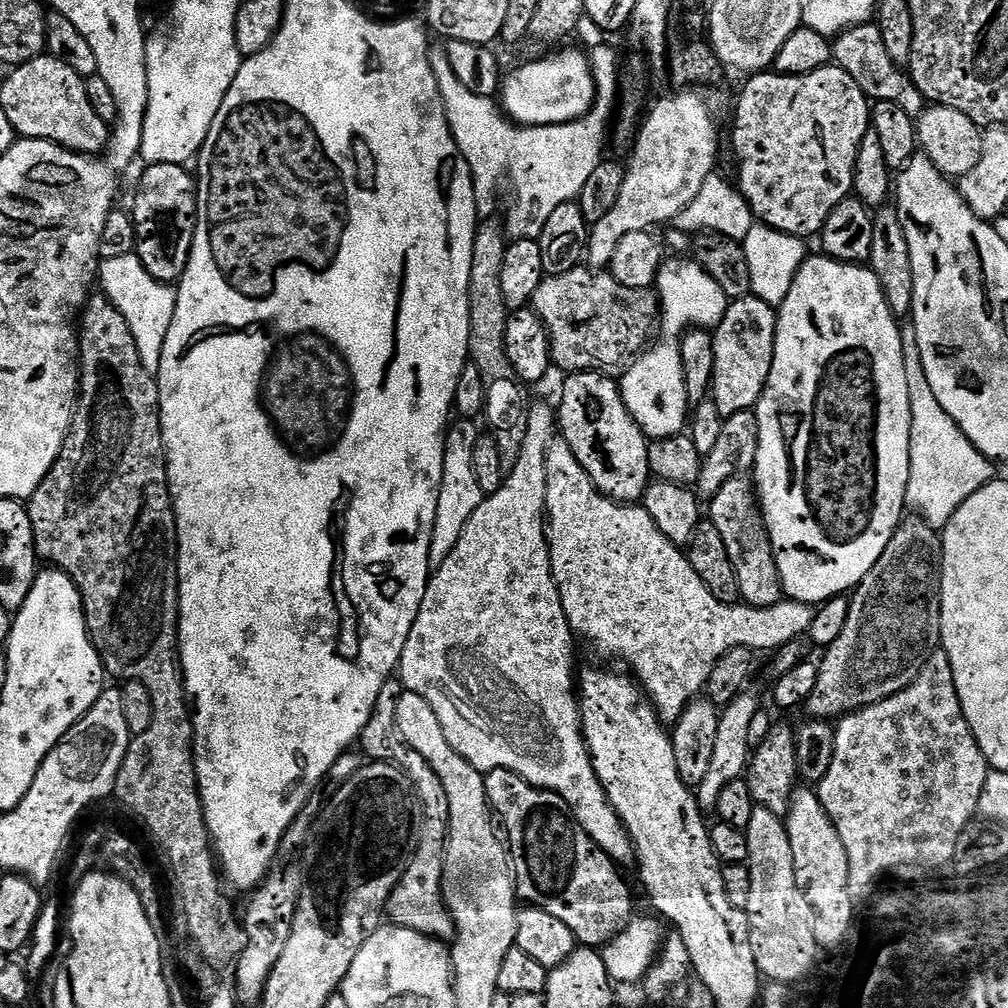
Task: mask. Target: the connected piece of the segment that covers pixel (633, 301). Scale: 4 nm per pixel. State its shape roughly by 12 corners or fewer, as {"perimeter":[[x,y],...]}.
{"perimeter":[[588,266],[530,306],[564,374],[612,374],[649,347],[655,291]]}

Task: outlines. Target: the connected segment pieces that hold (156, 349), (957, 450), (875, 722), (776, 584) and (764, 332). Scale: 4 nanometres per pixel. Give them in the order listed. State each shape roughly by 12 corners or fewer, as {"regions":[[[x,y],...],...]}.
{"regions":[[[135,254],[101,260],[98,284],[126,318],[142,366],[160,369],[176,288]],[[902,328],[910,386],[906,504],[943,530],[993,461],[942,410]],[[933,652],[835,725],[850,894],[952,864],[988,784]],[[730,478],[711,499],[752,608],[785,599],[753,481]],[[751,294],[714,329],[712,396],[755,409],[770,378],[777,309]]]}

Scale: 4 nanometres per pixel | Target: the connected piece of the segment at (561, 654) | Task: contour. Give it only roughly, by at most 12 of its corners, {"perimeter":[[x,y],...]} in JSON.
{"perimeter":[[558,412],[431,573],[398,679],[446,742],[632,838],[546,531]]}

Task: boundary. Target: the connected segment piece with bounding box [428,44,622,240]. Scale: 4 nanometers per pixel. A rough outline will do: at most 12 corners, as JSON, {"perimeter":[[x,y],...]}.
{"perimeter":[[594,45],[596,98],[521,126],[429,47],[477,213],[508,183],[507,235],[539,240],[605,155],[622,60]]}

